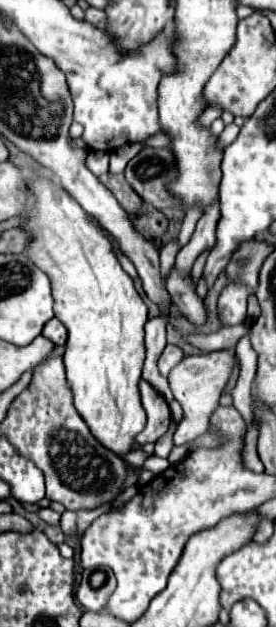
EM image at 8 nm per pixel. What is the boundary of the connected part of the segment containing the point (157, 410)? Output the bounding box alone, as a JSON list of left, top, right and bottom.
[135,380,171,446]

